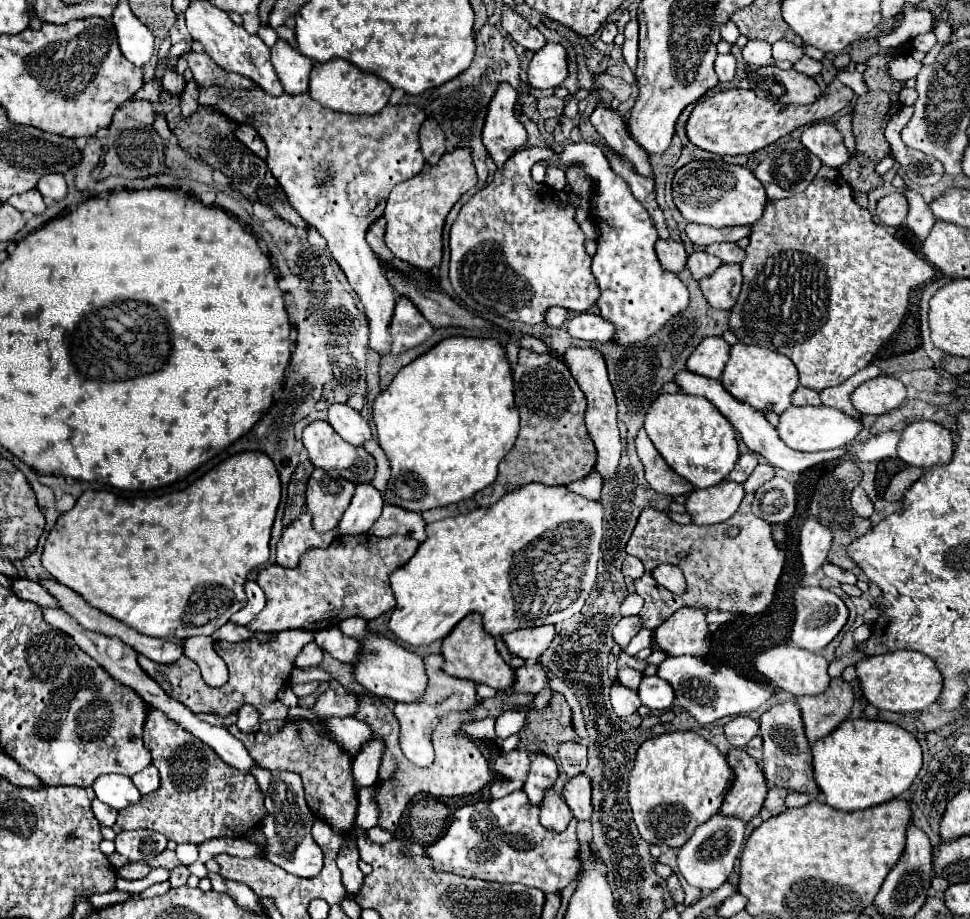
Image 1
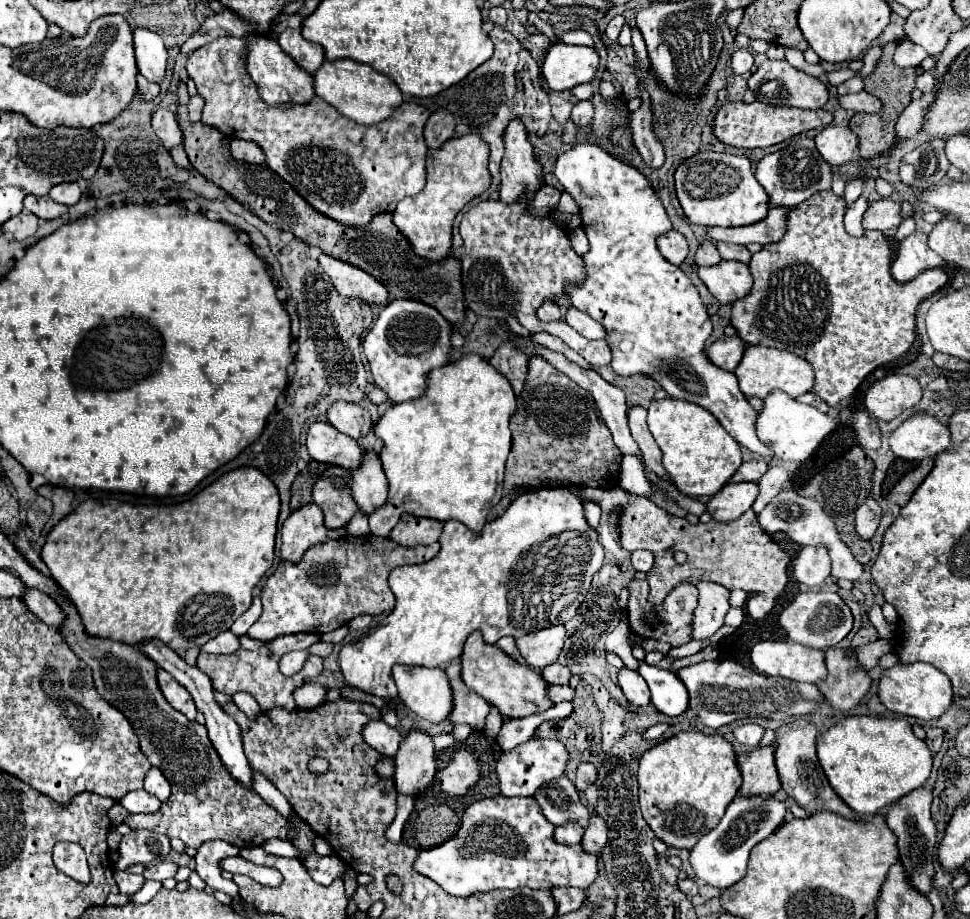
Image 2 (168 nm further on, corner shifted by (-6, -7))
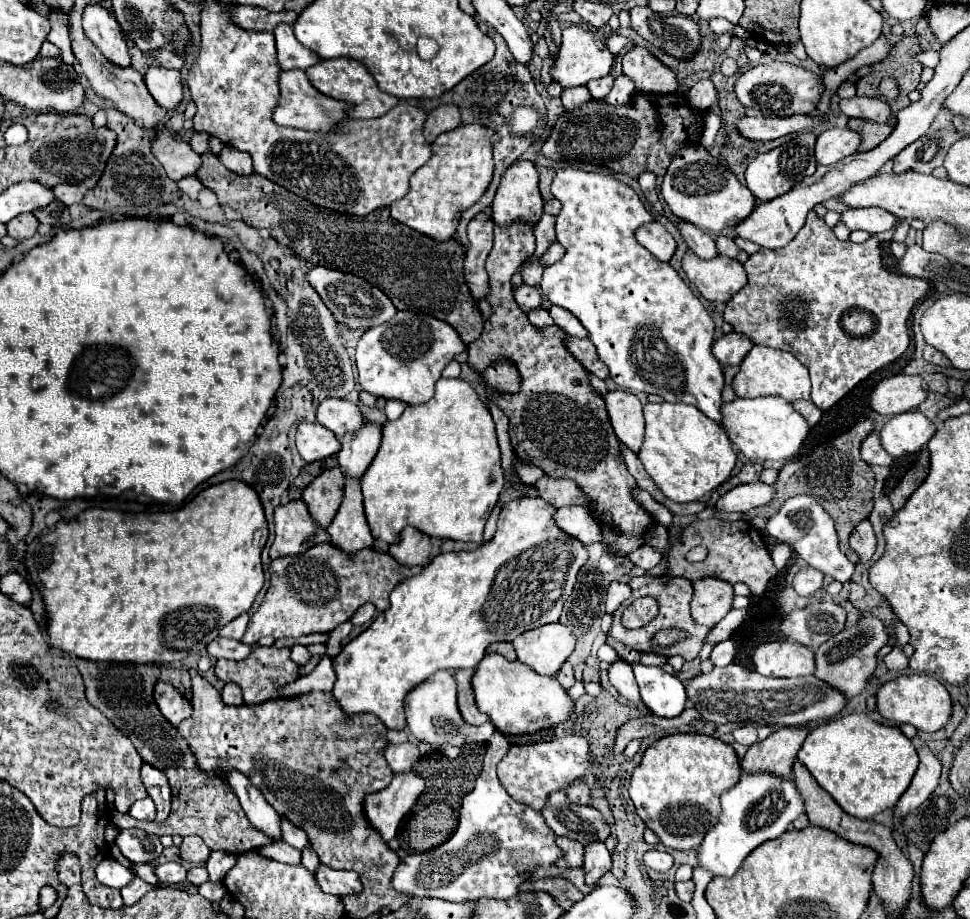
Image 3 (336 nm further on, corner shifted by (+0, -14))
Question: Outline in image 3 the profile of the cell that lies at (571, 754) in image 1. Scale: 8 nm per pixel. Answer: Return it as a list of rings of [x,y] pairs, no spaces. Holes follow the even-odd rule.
[[[575,781],[565,793],[567,793],[567,797],[569,797],[573,803],[577,803],[577,805],[589,805],[589,801],[591,801],[587,785],[581,783],[581,781]]]

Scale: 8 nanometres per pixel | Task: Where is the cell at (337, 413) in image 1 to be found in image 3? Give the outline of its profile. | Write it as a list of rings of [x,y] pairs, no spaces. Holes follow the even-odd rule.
[[[325,399],[317,407],[317,421],[341,437],[347,431],[357,431],[363,425],[363,415],[355,403],[345,399]]]

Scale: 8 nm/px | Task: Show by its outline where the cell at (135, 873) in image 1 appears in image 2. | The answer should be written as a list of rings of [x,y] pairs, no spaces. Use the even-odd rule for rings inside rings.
[[[159,862],[159,864],[153,864],[153,866],[147,866],[145,872],[143,872],[143,878],[145,880],[167,880],[167,878],[173,878],[177,872],[177,864],[173,862]]]

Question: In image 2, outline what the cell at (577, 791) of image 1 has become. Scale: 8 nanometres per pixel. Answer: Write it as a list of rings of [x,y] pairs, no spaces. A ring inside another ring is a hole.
[[[593,812],[593,816],[589,818],[589,826],[585,828],[581,846],[585,848],[585,852],[601,854],[605,842],[607,842],[607,826],[605,826],[605,820],[597,812]]]

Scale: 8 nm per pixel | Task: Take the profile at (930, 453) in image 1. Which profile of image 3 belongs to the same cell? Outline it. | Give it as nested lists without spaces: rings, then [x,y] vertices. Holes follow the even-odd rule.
[[[919,411],[899,413],[891,417],[879,437],[885,451],[893,457],[905,457],[921,451],[937,431],[937,425]]]

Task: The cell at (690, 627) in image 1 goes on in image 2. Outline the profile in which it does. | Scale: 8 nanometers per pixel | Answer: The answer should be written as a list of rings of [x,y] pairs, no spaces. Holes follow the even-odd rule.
[[[699,582],[699,604],[693,612],[691,640],[709,640],[721,626],[729,610],[729,590],[713,582]]]

